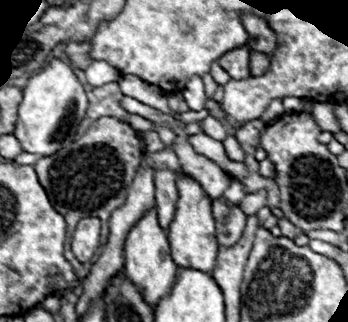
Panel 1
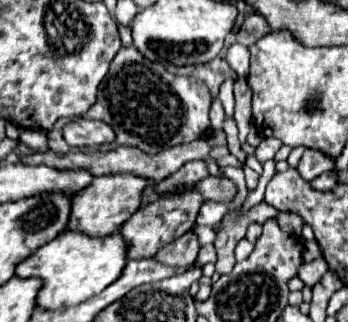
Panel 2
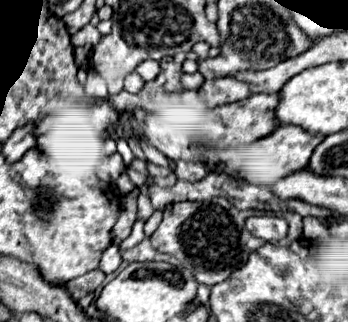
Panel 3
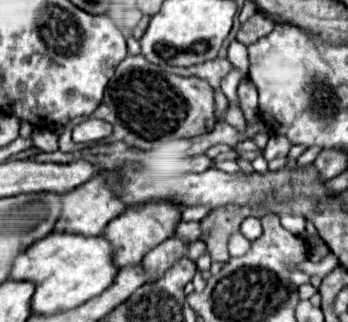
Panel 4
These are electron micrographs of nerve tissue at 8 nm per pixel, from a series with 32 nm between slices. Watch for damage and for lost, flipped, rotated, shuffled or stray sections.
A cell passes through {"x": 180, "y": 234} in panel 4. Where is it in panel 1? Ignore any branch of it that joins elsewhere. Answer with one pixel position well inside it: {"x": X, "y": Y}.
{"x": 235, "y": 194}

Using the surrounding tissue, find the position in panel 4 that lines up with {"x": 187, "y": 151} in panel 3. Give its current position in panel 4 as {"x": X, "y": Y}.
{"x": 193, "y": 181}

